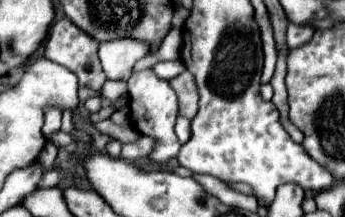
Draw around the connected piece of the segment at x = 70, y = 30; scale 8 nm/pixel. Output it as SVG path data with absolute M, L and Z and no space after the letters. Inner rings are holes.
M69 19L55 21L49 27L49 35L45 39L45 59L59 63L59 65L67 67L69 71L73 71L79 79L79 87L89 87L95 93L101 93L101 87L103 87L107 77L101 69L97 49L99 49L99 41L93 41L93 37L89 37L89 33L77 29L77 25L73 25Z

